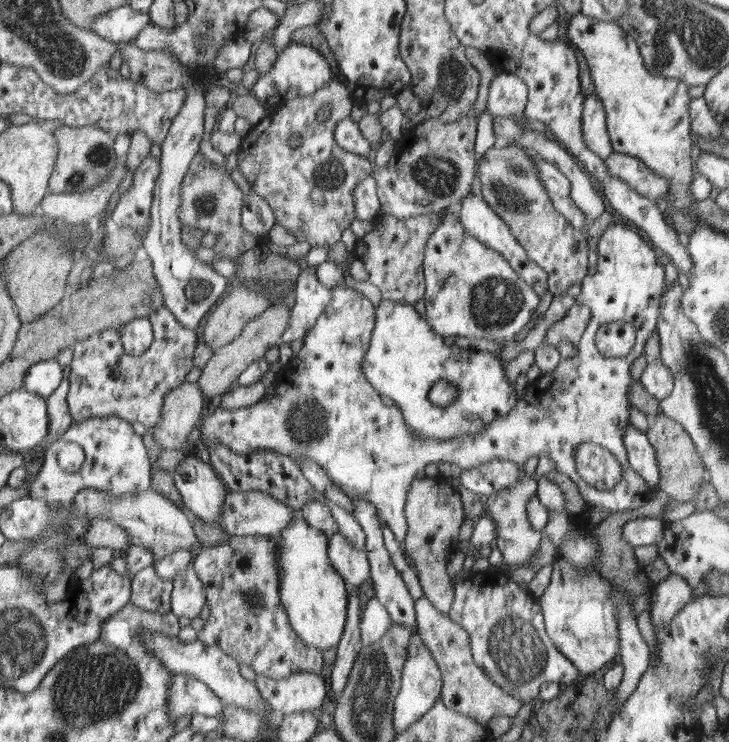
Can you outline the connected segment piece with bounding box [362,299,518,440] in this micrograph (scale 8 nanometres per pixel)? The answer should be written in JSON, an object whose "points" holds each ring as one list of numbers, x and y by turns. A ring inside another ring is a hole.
{"points":[[382,299,378,308,375,309,375,314,376,322,371,334,369,349,362,360,362,373,370,381,370,385,378,390,378,393,389,396,394,405,402,409,404,421,415,436,451,440,458,436,479,434,494,419,506,417,510,410,516,408,518,404,516,390,508,382,504,366,498,356,486,351,478,352,472,348,463,349,455,344,447,346,444,337,434,331,412,305],[442,379,458,387,456,402,444,408,436,406,429,399,430,389]]}

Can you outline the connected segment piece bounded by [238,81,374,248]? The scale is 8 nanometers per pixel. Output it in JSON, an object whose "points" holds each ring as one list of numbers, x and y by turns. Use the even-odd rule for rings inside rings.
{"points":[[329,82,316,93,304,97,294,98,280,104,275,113,265,117,247,134,243,135,238,147,241,163,247,169,252,192,260,194,270,205,275,215,275,223,297,237,296,240,312,244,312,246,328,246,342,242,342,234,350,230,356,222,356,206,354,206,353,190,357,185,372,175,374,166,370,158,364,154,354,154,338,146,334,138,336,123,350,117,352,100,348,97,350,91,340,82],[328,108,330,115,320,121,318,112],[300,136,302,143,298,148,290,146,290,138]]}

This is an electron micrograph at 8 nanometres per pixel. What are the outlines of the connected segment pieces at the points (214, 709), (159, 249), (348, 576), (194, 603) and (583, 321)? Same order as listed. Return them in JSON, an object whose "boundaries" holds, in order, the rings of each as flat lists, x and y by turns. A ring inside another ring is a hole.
{"boundaries":[[[174,675,170,684,171,696,169,698,170,717,180,719,186,713,190,715,201,714,205,716,220,715,223,704,220,698,208,688,208,685,189,675]],[[184,82,180,87,186,90,186,102,178,116,174,117,172,128,161,145,161,173,157,185,154,186,149,229,143,238,142,248,152,260,154,276,163,295,163,307,172,311,182,326,195,331,198,324,202,323,202,318,208,314,210,307,216,306,222,298,230,280,217,273,211,265,196,259,195,253,181,241,182,225,178,217,181,184,191,161,199,152,203,138,206,92,202,88,194,87,194,83,191,82]],[[344,535,329,536,329,558,348,586,362,586,372,576,372,567,365,550,358,550]],[[188,566,173,580,171,612,191,620,200,616,204,608,204,589,205,586,198,580,196,571,192,566]],[[574,304,569,311,566,311,563,319,555,322,548,329,544,342,558,348,561,341,568,338,574,347,578,349,580,339,587,328,591,318,591,310,586,304]]]}

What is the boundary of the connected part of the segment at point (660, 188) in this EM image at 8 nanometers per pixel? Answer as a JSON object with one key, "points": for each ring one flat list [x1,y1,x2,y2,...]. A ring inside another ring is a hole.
{"points":[[614,152,605,160,605,163,613,178,620,178,623,182,629,184,633,190,648,199,659,201,671,188,671,182,668,178,659,176,640,158]]}

